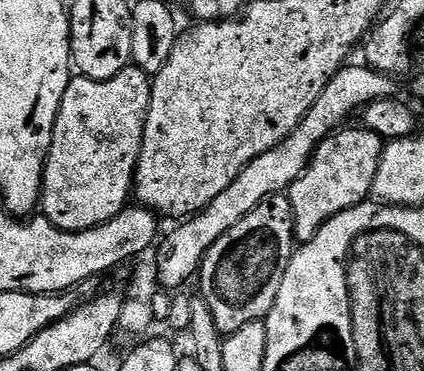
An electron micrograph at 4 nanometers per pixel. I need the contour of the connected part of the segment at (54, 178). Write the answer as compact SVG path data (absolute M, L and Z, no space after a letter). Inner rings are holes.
M132 64L109 80L72 77L59 105L47 163L43 169L42 213L63 230L88 230L113 220L128 205L135 185L135 169L141 156L145 120L151 103L152 79Z

